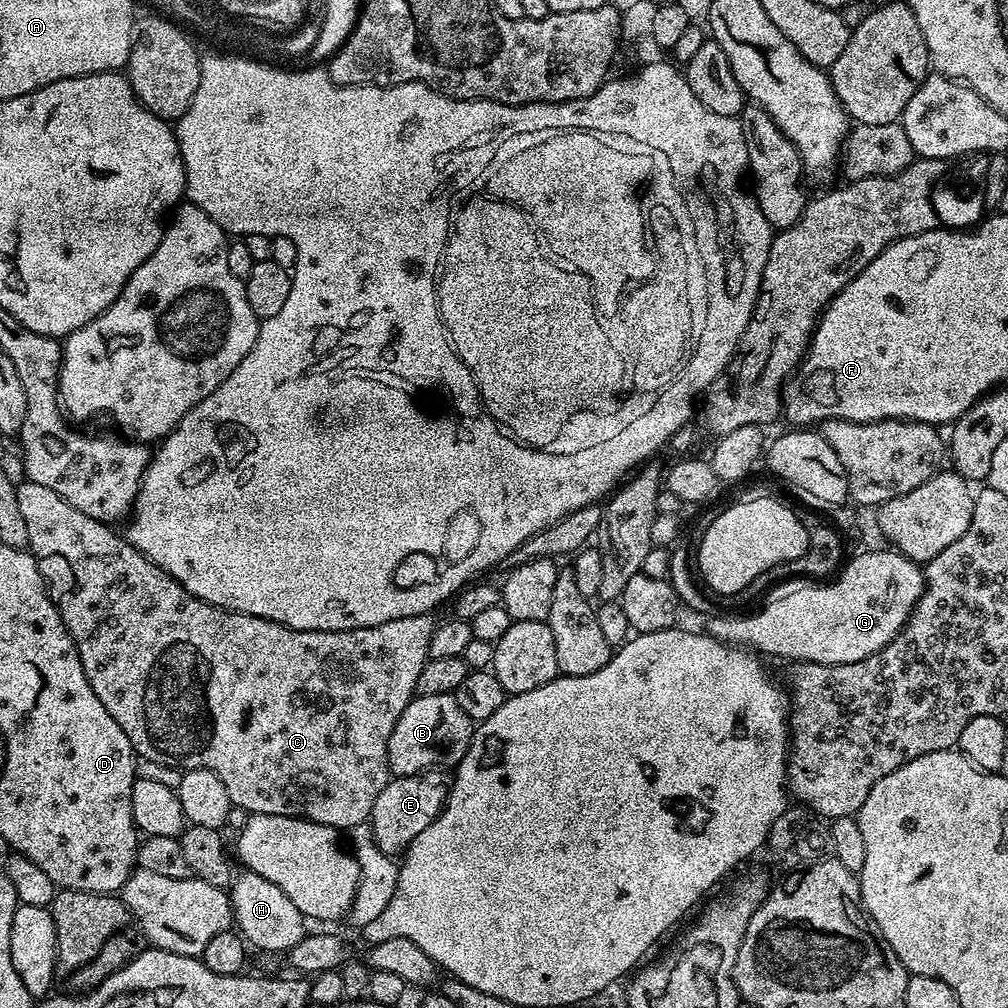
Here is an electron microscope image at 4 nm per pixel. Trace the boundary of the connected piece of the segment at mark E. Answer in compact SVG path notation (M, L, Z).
M443 771L420 772L417 776L398 776L389 779L388 785L374 801L370 817L372 841L388 856L399 857L412 845L414 838L430 826L448 803L450 780Z

